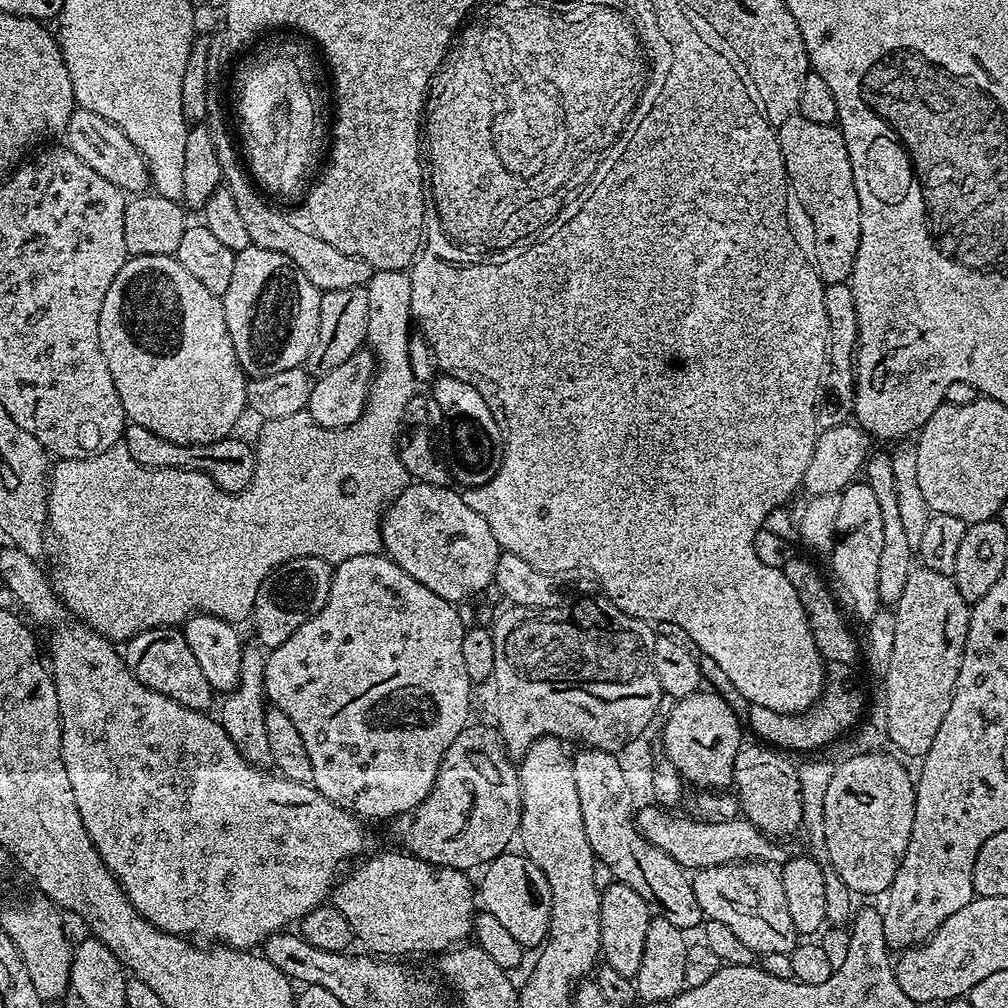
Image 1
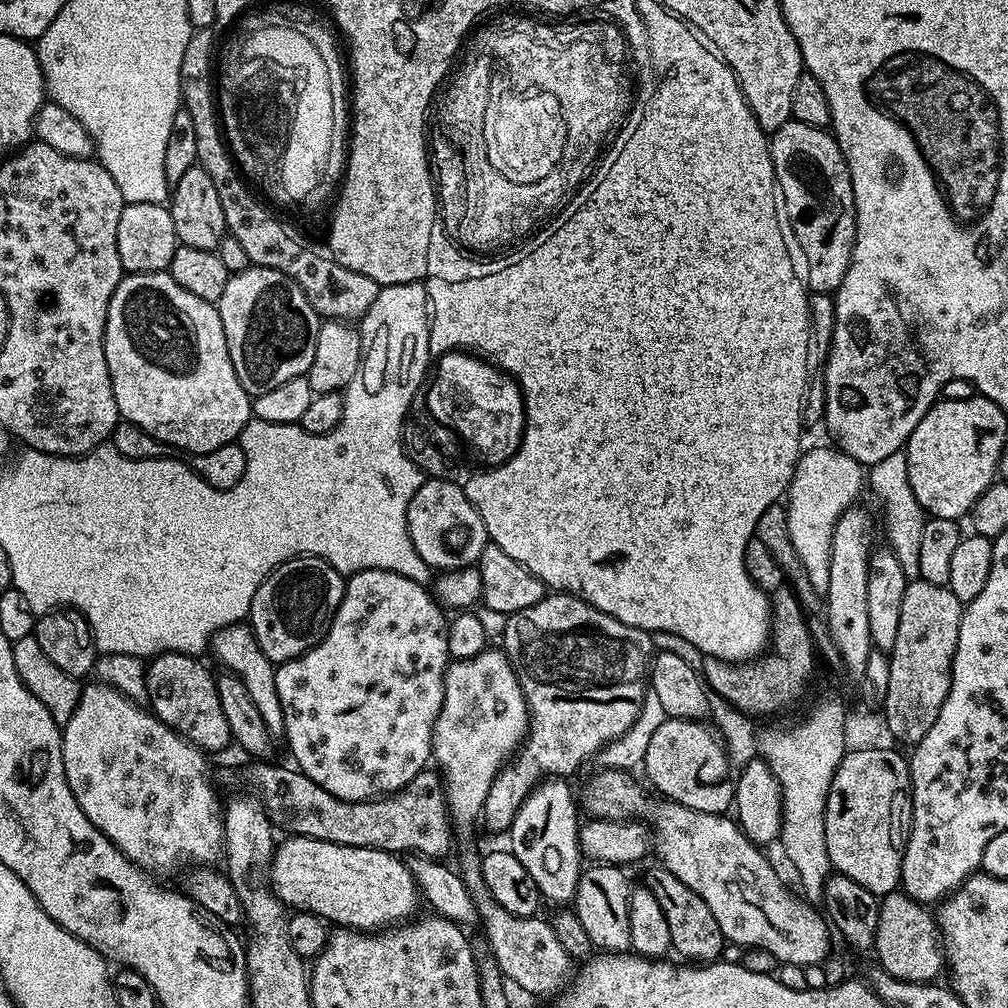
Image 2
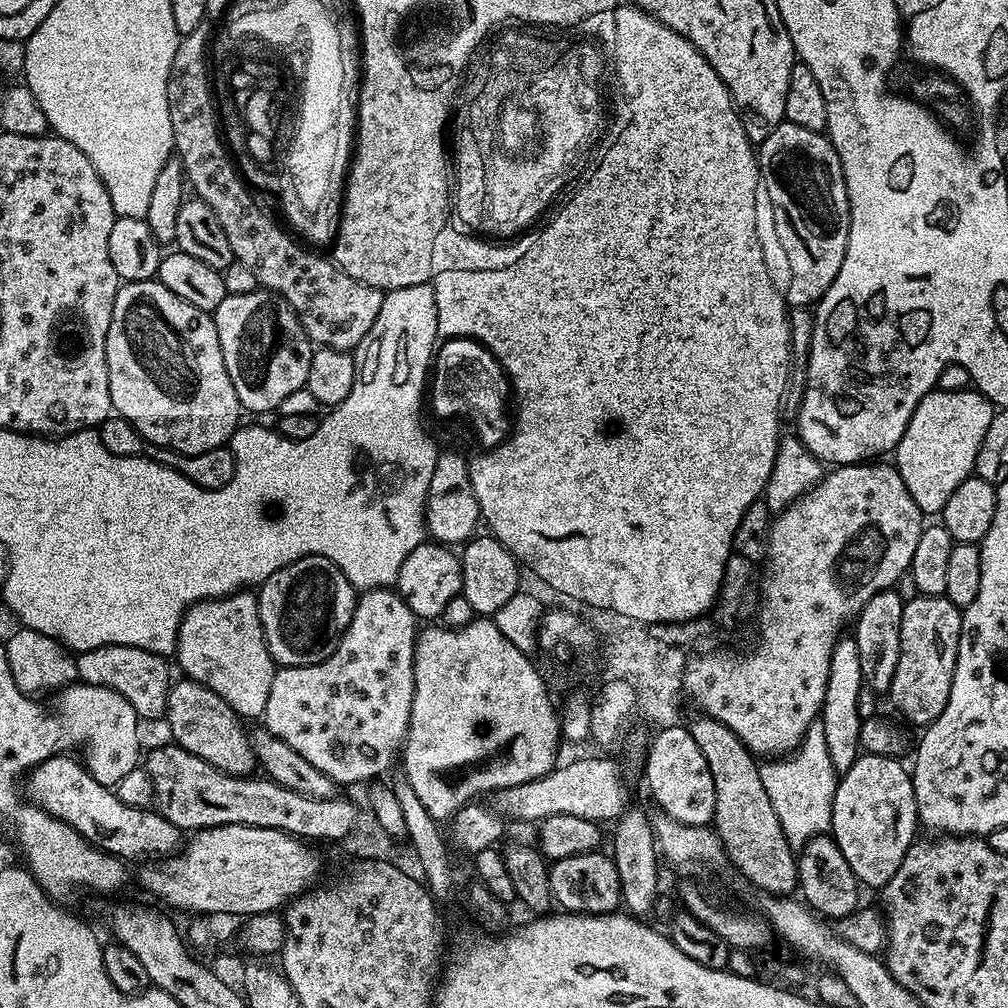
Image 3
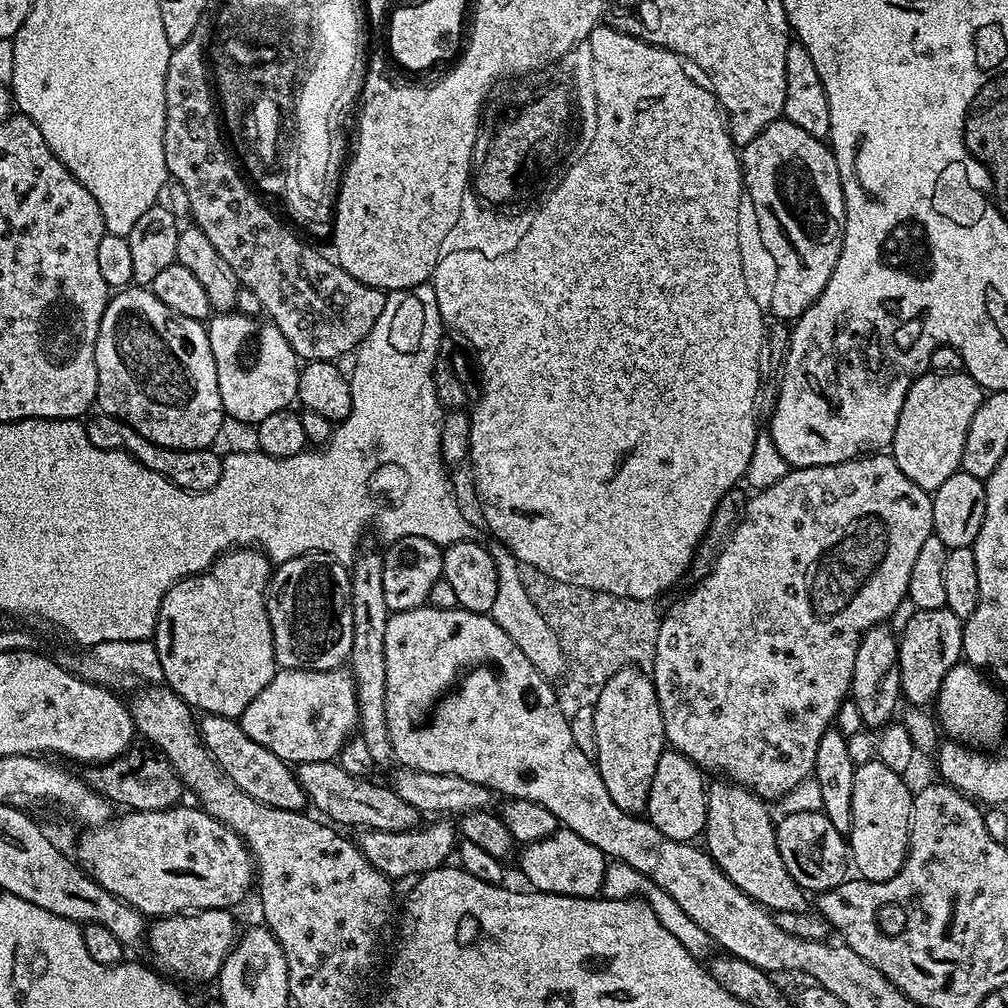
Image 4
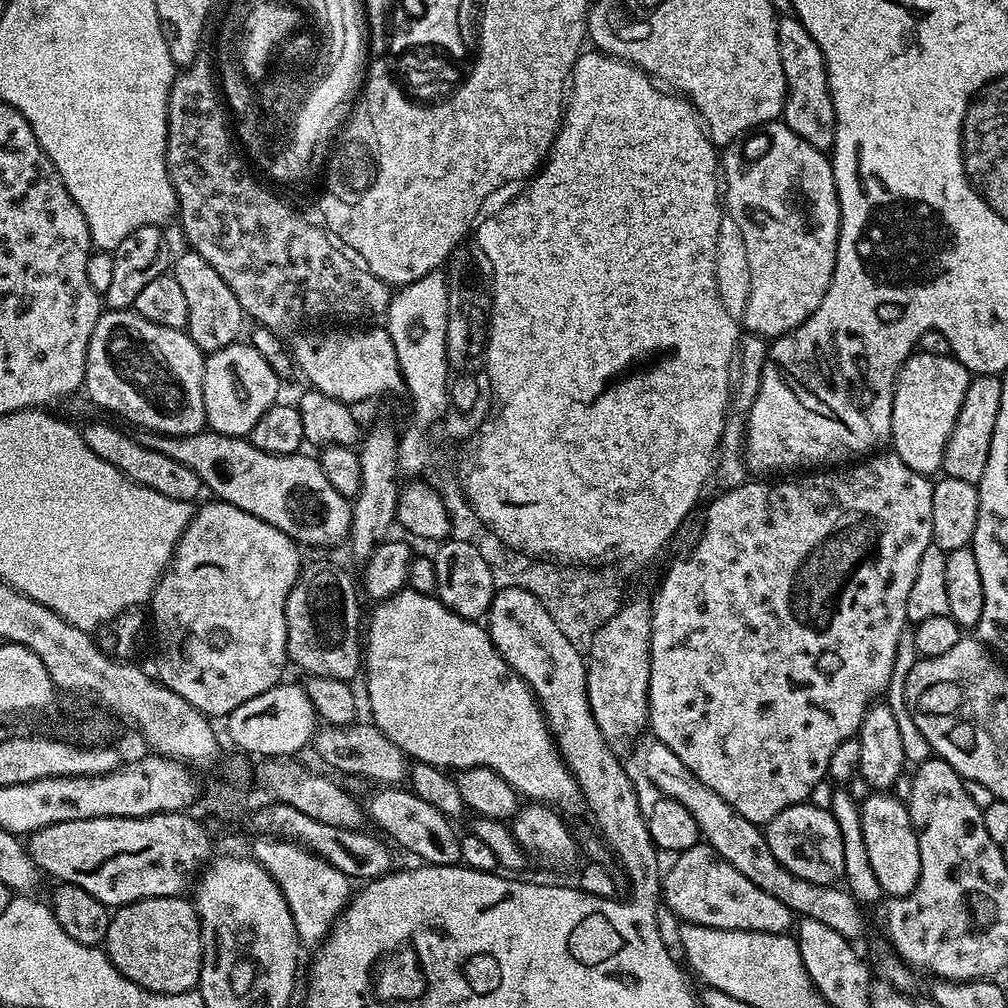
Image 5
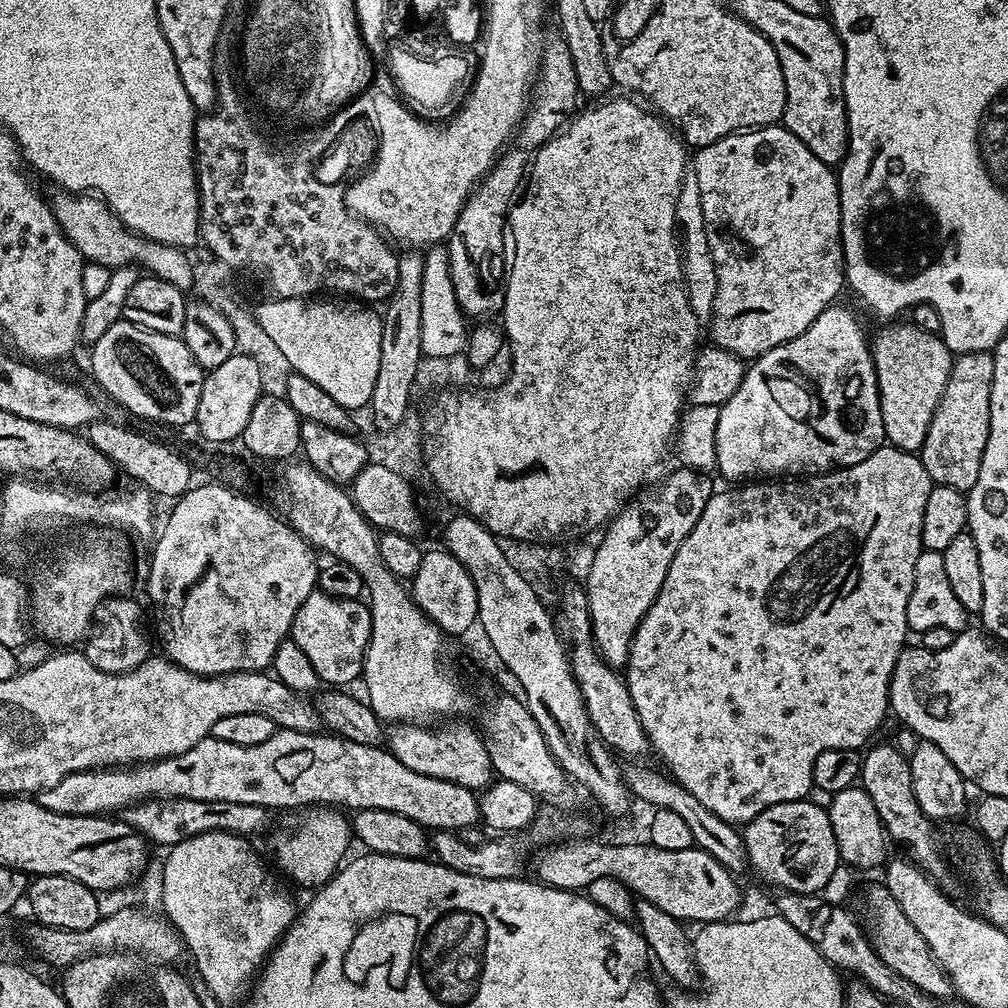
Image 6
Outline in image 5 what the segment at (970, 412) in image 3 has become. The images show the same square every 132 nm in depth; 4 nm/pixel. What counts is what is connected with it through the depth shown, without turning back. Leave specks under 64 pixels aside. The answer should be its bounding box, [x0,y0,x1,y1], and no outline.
[890,350,973,477]

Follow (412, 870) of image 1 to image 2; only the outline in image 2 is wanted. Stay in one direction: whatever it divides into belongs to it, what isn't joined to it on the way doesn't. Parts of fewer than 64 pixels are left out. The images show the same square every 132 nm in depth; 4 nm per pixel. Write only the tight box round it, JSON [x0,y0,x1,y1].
[270,835,417,932]

